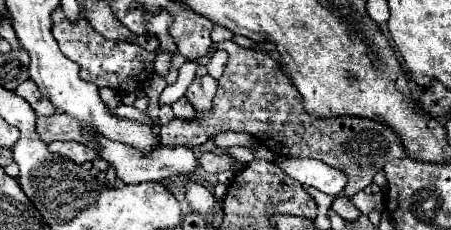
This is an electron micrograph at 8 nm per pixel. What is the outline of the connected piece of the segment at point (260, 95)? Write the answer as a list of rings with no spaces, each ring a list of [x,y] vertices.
[[[232,40],[224,42],[224,50],[228,52],[228,62],[226,62],[224,74],[218,78],[212,110],[208,114],[197,112],[193,120],[174,118],[172,122],[160,126],[160,142],[162,144],[166,144],[166,146],[196,146],[196,144],[204,144],[206,140],[210,140],[212,136],[216,136],[220,132],[228,132],[228,130],[244,132],[244,134],[254,136],[260,144],[264,144],[274,154],[288,156],[288,158],[316,158],[332,168],[346,172],[348,183],[342,194],[348,198],[358,194],[366,186],[370,186],[372,176],[378,170],[382,170],[386,162],[406,156],[398,136],[394,136],[394,132],[382,122],[374,122],[374,120],[366,120],[366,118],[312,118],[312,116],[308,116],[302,108],[302,98],[298,96],[298,90],[294,88],[294,84],[284,82],[284,72],[280,70],[278,62],[272,60],[268,54],[242,48],[242,46],[234,44]]]

